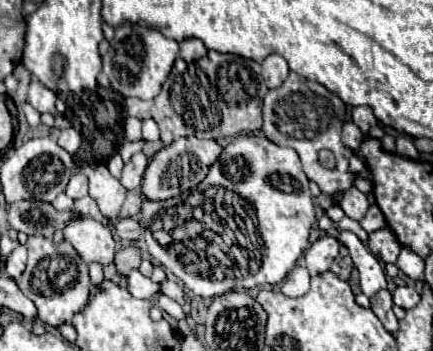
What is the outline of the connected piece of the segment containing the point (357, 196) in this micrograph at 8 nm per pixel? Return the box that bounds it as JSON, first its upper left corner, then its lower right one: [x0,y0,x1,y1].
[340,186,370,222]

